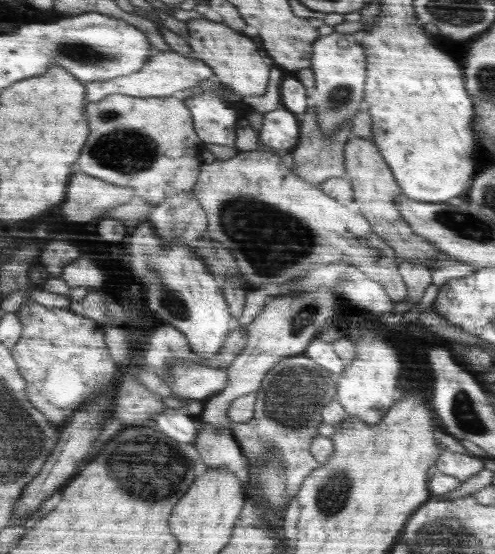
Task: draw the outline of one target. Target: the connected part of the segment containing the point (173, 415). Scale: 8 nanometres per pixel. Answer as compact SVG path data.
M167 408L161 414L155 414L152 425L173 440L181 444L191 444L191 446L195 444L195 438L197 438L195 434L201 428L200 422L181 408Z

